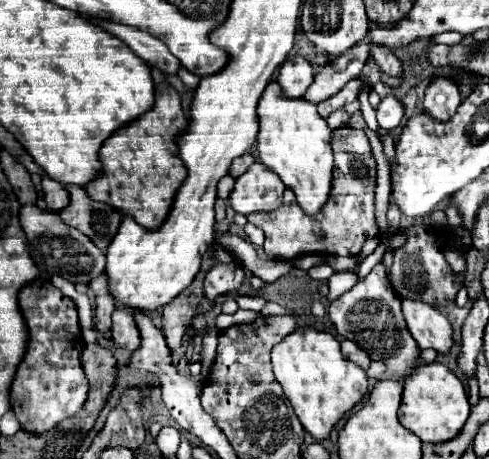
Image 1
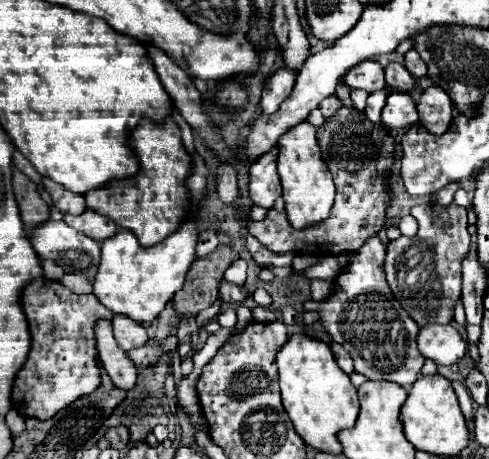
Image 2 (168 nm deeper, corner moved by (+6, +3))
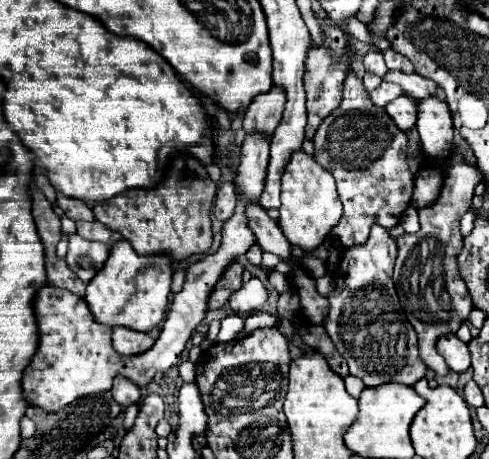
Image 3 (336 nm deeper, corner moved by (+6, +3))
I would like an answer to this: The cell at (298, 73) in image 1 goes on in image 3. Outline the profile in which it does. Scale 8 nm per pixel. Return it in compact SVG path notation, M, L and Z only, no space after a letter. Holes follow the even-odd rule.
M272 85L268 93L254 97L250 107L244 113L244 131L262 131L272 137L276 125L282 119L286 105L286 91L278 85Z

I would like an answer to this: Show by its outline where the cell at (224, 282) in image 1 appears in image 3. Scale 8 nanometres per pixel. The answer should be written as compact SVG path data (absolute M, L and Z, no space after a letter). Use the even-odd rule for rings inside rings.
M252 277L238 291L232 293L228 303L234 313L242 315L242 313L252 313L252 311L260 309L266 299L268 299L268 295L266 295L264 283L258 277Z

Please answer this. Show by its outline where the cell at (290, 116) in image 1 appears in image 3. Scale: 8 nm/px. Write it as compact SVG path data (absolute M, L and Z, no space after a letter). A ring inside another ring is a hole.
M296 151L286 165L282 177L282 207L280 225L286 239L304 251L316 249L328 235L328 231L338 223L342 215L342 203L336 193L334 177L316 163L316 159L304 151Z

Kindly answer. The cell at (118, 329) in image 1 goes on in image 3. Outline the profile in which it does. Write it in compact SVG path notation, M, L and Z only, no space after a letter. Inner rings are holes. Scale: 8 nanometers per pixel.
M116 327L112 335L112 343L114 343L114 349L122 355L136 355L150 349L154 339L148 333L132 331L128 327Z

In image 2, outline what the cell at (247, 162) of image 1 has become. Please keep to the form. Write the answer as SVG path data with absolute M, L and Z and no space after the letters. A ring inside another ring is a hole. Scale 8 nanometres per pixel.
M228 163L220 165L220 169L218 169L218 197L224 205L232 205L238 197L236 171Z

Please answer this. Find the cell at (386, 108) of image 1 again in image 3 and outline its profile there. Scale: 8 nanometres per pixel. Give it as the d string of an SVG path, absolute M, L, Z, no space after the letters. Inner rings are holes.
M400 95L394 101L390 101L384 109L392 117L392 121L398 125L398 129L408 131L416 125L416 103L414 103L414 99Z

